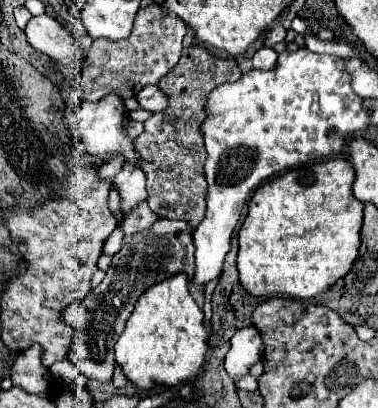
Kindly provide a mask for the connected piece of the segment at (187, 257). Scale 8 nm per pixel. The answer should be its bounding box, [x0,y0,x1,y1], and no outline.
[60,218,194,382]

